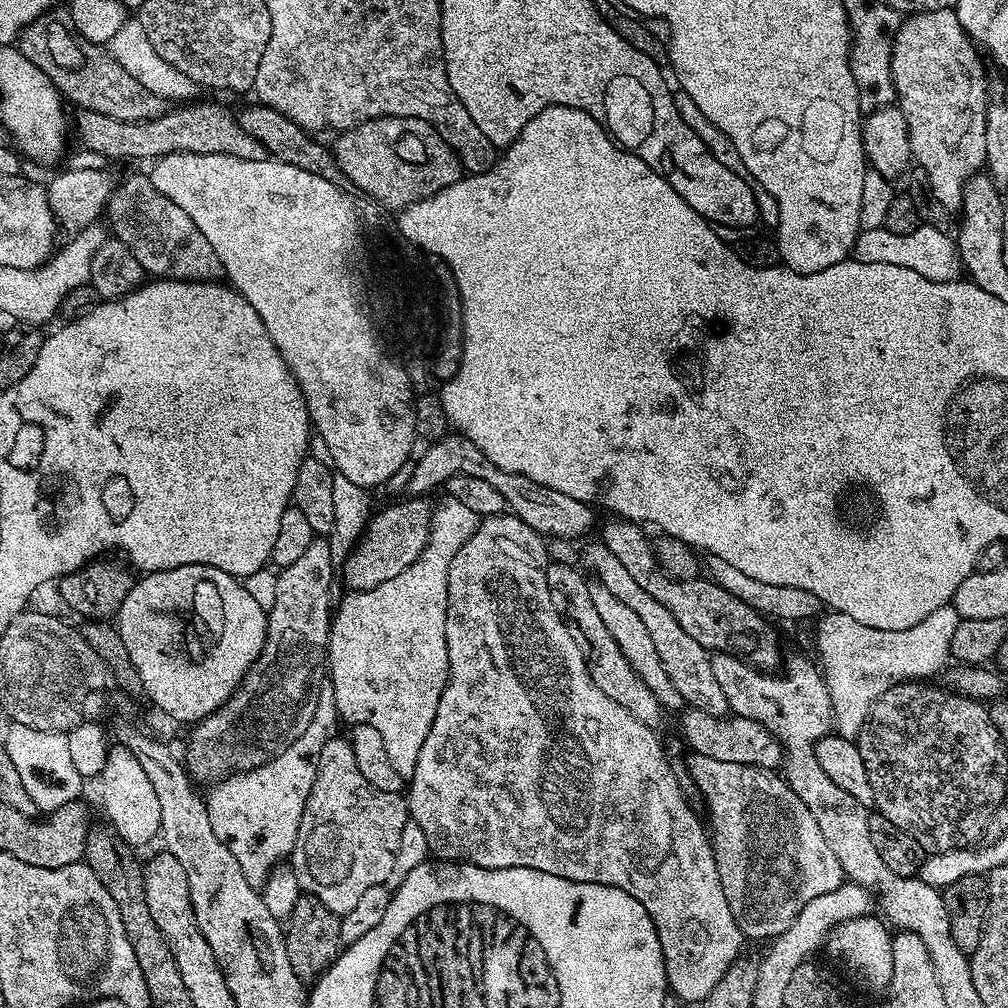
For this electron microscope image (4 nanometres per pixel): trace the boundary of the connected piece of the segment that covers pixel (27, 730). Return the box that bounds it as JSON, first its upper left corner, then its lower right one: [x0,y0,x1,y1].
[4,723,84,814]

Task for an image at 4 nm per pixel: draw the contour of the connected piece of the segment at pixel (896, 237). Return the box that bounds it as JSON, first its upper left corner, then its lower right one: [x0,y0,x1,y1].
[852,226,962,284]

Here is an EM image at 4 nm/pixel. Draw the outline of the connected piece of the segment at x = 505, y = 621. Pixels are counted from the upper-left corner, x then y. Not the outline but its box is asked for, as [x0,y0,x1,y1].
[406,516,742,1001]

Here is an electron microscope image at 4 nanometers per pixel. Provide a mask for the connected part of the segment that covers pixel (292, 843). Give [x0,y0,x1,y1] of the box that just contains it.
[206,680,340,888]

